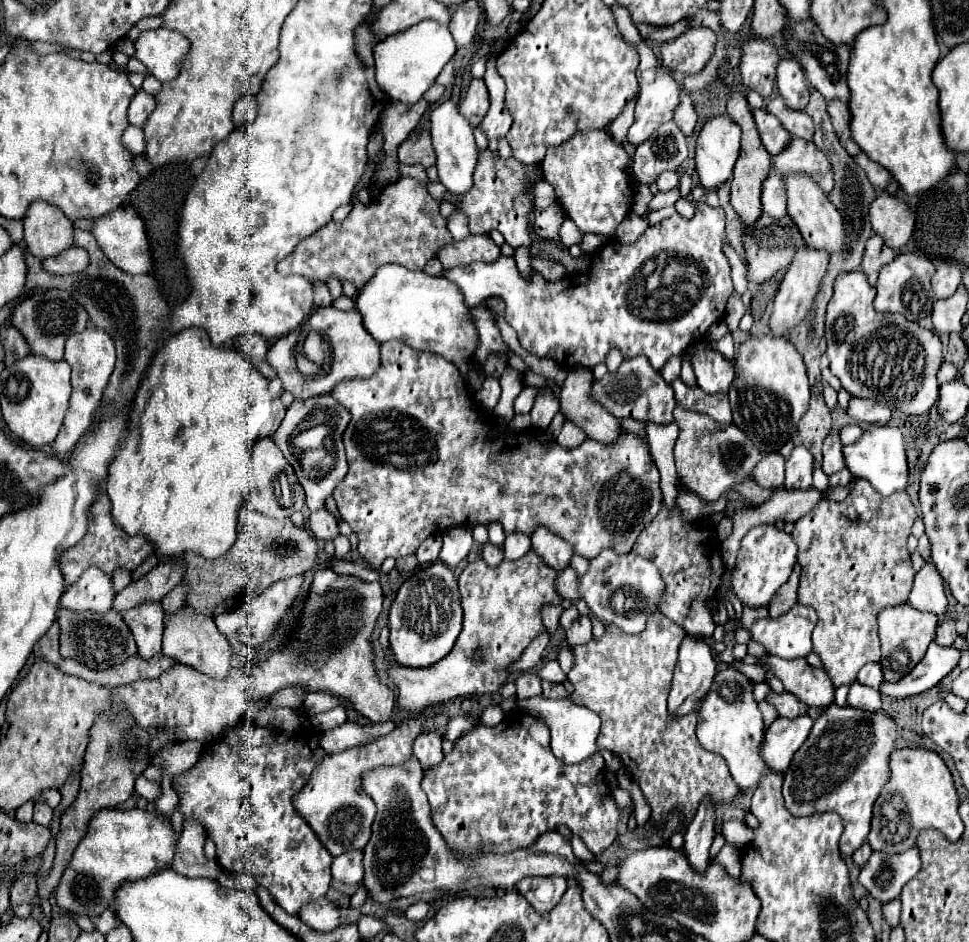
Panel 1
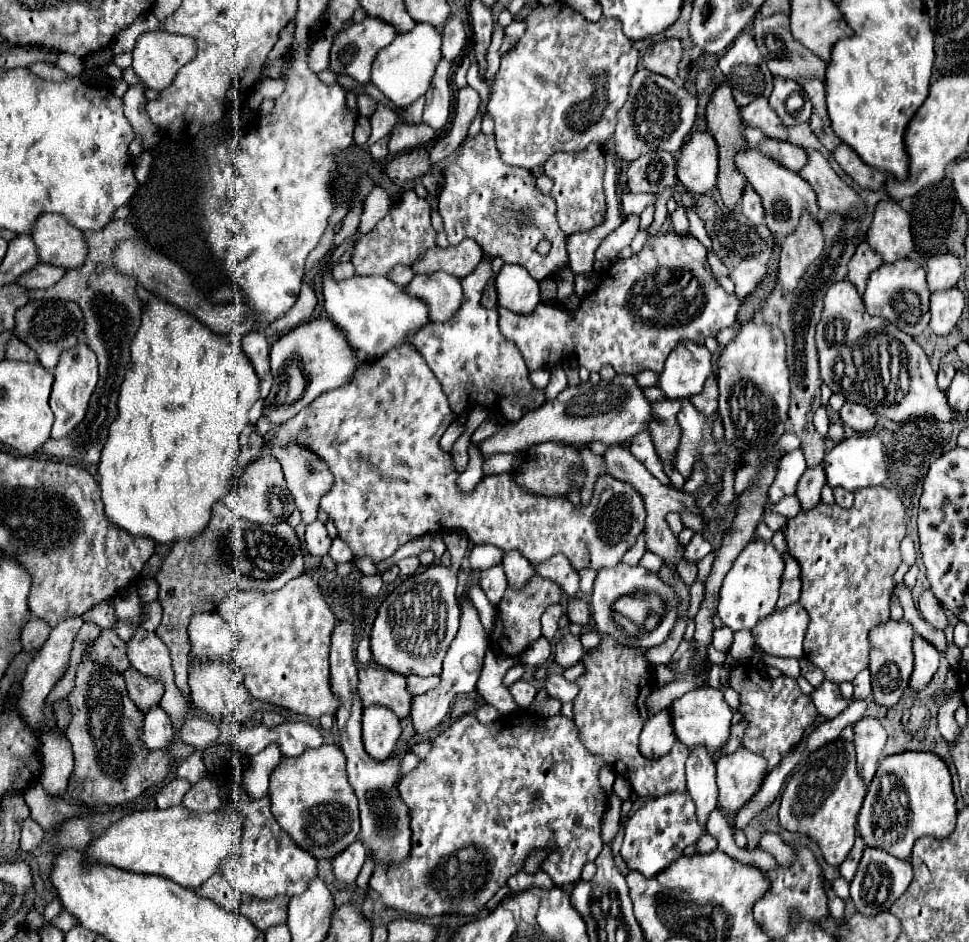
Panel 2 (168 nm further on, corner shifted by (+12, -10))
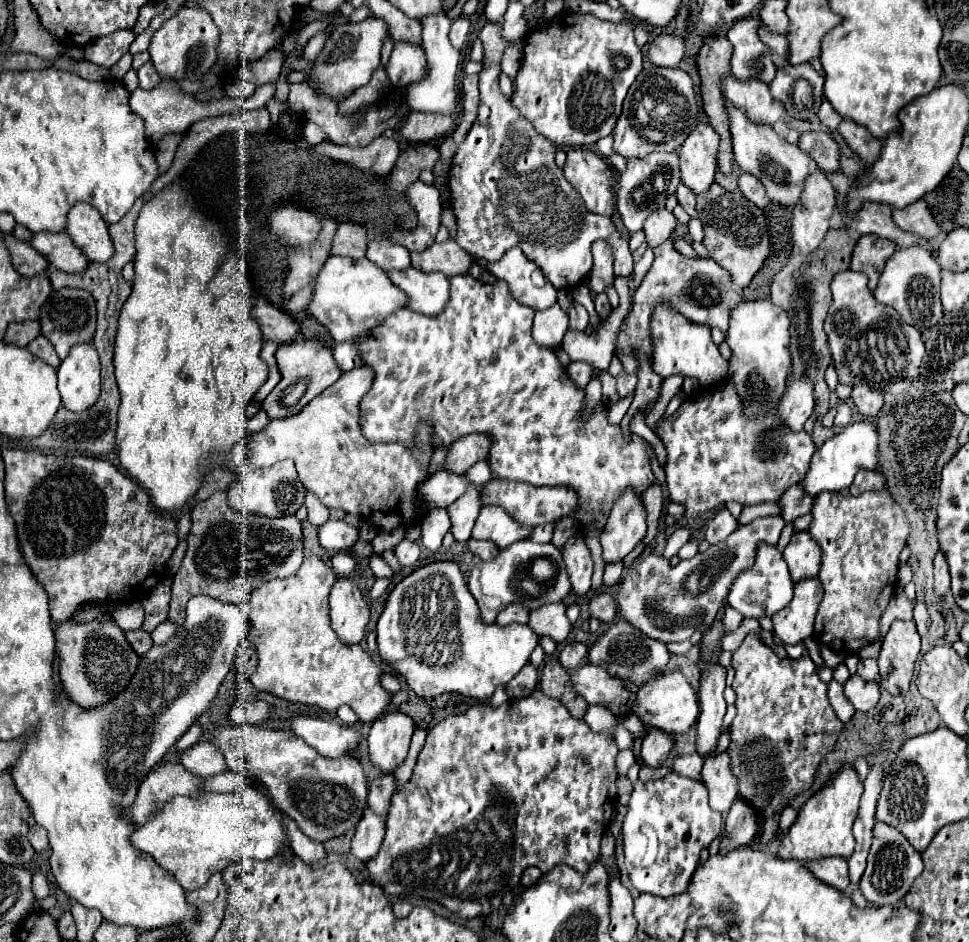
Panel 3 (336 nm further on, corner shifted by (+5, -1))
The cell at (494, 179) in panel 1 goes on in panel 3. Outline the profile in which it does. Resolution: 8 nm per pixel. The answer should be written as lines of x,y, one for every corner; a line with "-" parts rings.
488,22
484,30
480,32
480,40
484,42
484,48
486,48
484,60
488,60
488,68
480,72
478,116
470,132
466,134
464,142
458,146
456,156
452,160
452,168
450,168
452,208
458,222
456,242
466,252
478,258
484,258
488,262
500,260
510,248
518,246
524,252
524,256
532,260
556,288
576,288
588,280
588,274
592,270
592,242
604,240
612,246
614,274
630,276
634,262
628,250
628,238
624,238
616,230
610,216
594,214
584,206
582,196
576,192
576,188
568,180
564,182
564,172
554,162
554,156
558,150
556,144
552,144
548,138
538,134
536,128
518,112
512,100
500,92
498,88
498,76
502,72
500,60
506,48
500,36
500,26

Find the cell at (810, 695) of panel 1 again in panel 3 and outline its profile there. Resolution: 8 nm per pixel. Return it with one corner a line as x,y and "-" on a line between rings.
854,674
846,684
844,684
846,696
848,700
854,704
856,710
860,712
868,712
872,708
876,708
878,700
880,700
880,686
876,680
866,682
862,680
858,674

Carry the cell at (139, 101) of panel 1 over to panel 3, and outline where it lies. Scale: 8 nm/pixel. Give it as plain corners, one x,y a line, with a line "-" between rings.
146,62
142,68
138,68
136,74
138,74
138,80
140,80
140,88
144,88
144,90
156,88
156,86
160,84
160,80
162,80
162,78
158,76
156,68
154,68
150,62

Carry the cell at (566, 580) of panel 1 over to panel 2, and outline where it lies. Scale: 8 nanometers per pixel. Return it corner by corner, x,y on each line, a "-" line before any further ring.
571,597
569,605
567,605
567,617
573,623
581,623
587,625
589,623
589,605
585,597

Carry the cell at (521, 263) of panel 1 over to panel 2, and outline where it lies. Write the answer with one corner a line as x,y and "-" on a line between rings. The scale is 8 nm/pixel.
503,265
495,283
501,307
509,307
515,313
527,315
539,303
537,281
519,265

